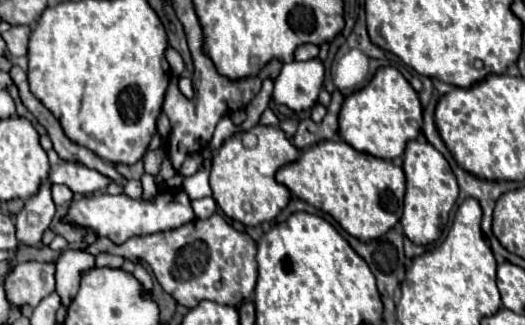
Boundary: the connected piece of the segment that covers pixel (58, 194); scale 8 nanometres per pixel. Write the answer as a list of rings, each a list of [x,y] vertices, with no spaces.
[[[51,184],[51,196],[53,196],[53,202],[57,206],[69,204],[73,200],[73,192],[67,186],[61,186],[61,184]]]

